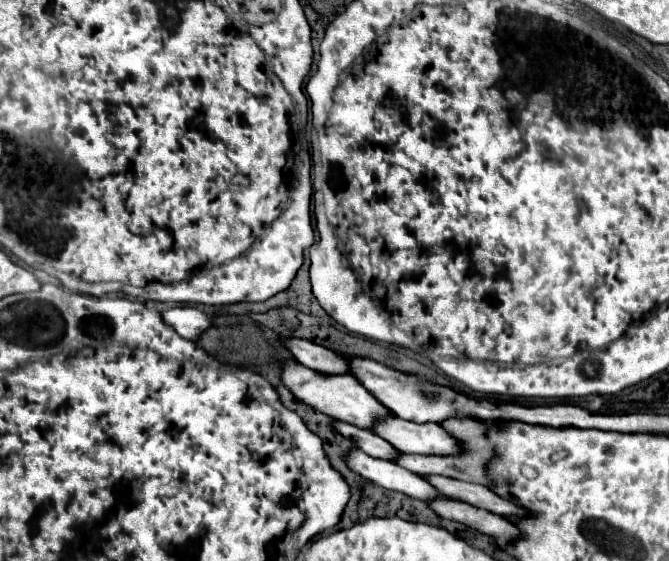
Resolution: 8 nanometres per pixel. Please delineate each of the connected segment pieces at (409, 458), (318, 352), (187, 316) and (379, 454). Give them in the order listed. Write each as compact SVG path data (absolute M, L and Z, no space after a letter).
M446 418L440 424L460 444L460 448L462 448L460 454L454 454L454 456L400 454L400 458L396 458L396 464L400 464L406 470L412 470L416 474L442 474L442 476L450 476L450 478L456 478L456 480L476 482L476 484L484 484L486 486L486 482L488 482L486 480L486 464L490 462L494 452L492 452L492 442L488 442L490 438L488 438L488 430L484 428L484 424L474 422L472 418Z
M280 338L288 352L312 370L320 370L320 374L348 374L348 362L340 358L340 354L332 352L330 348L318 346L310 340L300 338Z
M190 306L164 310L160 316L164 318L164 324L172 326L182 338L192 340L192 342L210 326L208 316L200 312L198 308L190 308Z
M334 420L332 422L334 428L344 436L348 438L354 446L358 446L360 450L364 450L366 454L374 456L374 458L384 458L384 460L392 460L398 456L398 452L386 442L382 440L380 436L376 436L374 432L370 430L364 430L364 428L356 428L352 424L344 424L344 422L338 422Z

